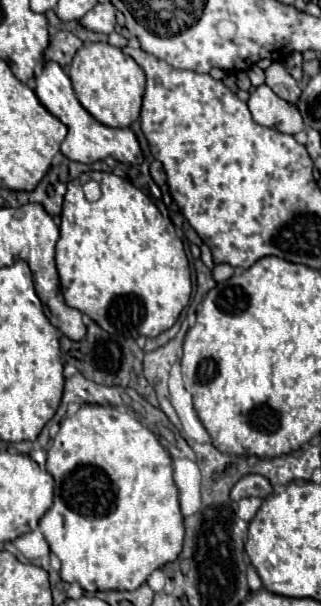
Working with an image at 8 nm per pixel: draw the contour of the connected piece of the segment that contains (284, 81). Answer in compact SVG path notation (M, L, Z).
M273 64L271 68L265 70L265 76L267 76L267 86L283 100L287 100L289 104L297 106L299 102L299 96L301 96L301 90L299 90L299 84L297 80L281 66L281 64Z

